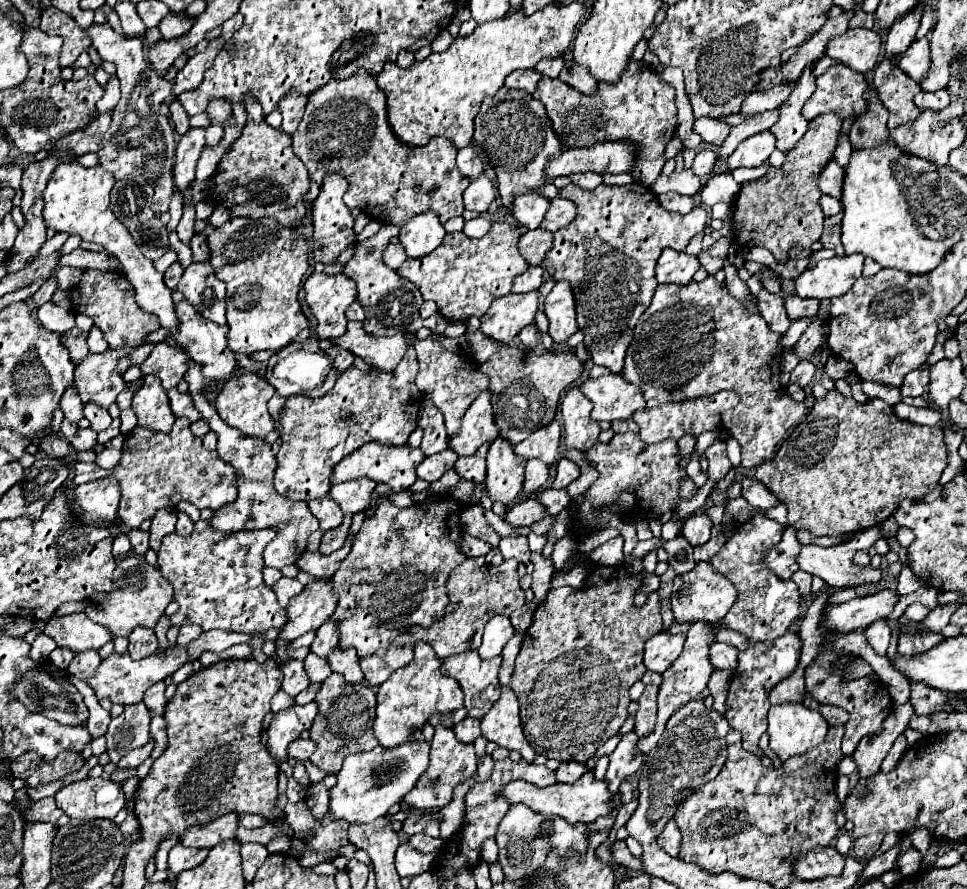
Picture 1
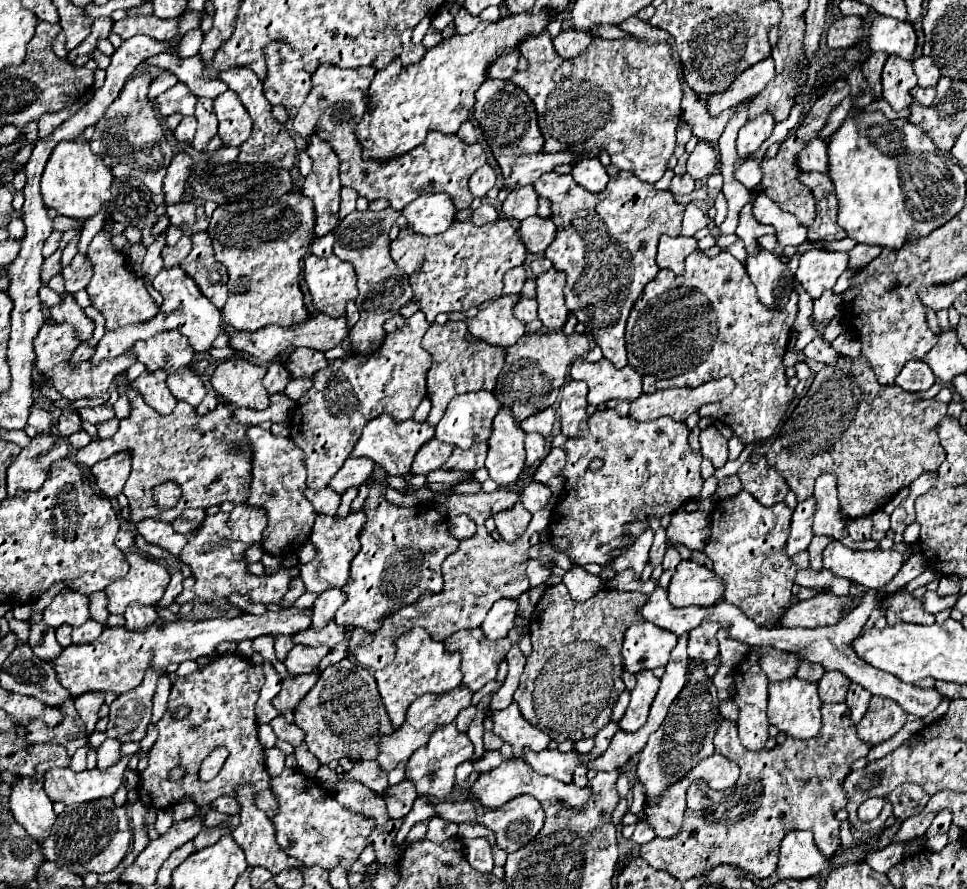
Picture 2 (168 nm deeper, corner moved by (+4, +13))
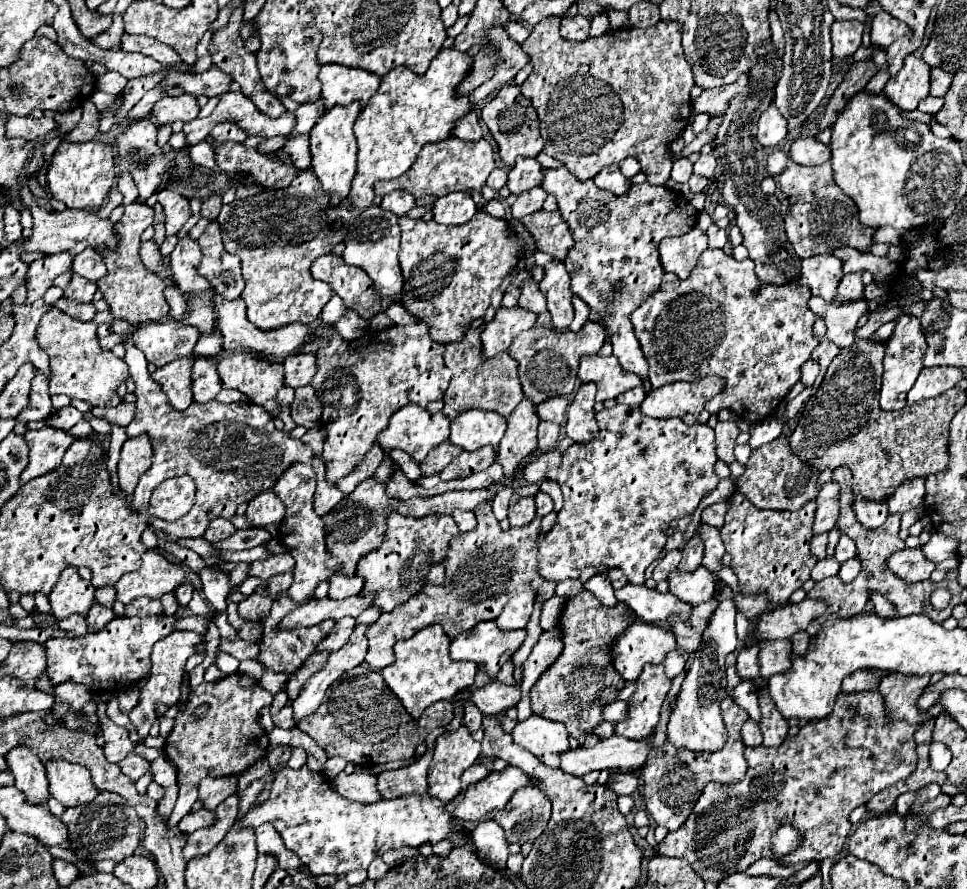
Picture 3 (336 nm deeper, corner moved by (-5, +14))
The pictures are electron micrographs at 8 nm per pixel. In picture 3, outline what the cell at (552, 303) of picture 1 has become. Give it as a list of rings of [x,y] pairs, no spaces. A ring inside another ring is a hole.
[[[550,261],[544,267],[544,279],[540,281],[540,289],[546,295],[554,329],[558,329],[558,331],[568,329],[568,325],[574,317],[574,309],[572,309],[570,277],[568,277],[562,261]]]

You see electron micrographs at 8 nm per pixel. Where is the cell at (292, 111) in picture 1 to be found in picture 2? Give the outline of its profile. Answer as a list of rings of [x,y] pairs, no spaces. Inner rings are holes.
[[[275,42],[265,50],[267,78],[263,82],[265,98],[275,106],[281,104],[289,112],[295,112],[311,90],[311,74],[303,70],[301,56],[289,50],[285,42]]]

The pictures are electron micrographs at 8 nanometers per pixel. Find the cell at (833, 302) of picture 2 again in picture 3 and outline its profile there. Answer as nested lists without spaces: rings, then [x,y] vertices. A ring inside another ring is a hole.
[[[862,271],[848,273],[842,277],[838,285],[838,299],[840,301],[856,301],[864,295],[864,283],[862,283]]]

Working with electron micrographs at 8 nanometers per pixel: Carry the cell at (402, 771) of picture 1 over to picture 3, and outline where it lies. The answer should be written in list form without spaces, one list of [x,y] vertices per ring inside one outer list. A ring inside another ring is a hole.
[[[492,681],[484,685],[482,689],[464,693],[464,701],[472,699],[484,715],[498,715],[502,711],[508,711],[518,705],[520,697],[522,693],[518,685],[504,685],[500,681]]]

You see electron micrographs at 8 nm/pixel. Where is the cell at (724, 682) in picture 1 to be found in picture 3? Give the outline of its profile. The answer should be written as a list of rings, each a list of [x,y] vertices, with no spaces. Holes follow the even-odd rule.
[[[752,719],[746,721],[746,725],[742,727],[742,739],[748,747],[762,745],[762,733],[760,733],[760,727],[756,721],[752,721]]]

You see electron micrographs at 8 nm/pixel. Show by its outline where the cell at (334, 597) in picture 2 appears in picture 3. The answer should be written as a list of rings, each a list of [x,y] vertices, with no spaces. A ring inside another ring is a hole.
[[[334,573],[334,577],[330,577],[330,591],[328,597],[330,599],[346,599],[352,595],[358,595],[364,587],[364,579],[358,575],[344,575],[344,573]]]

